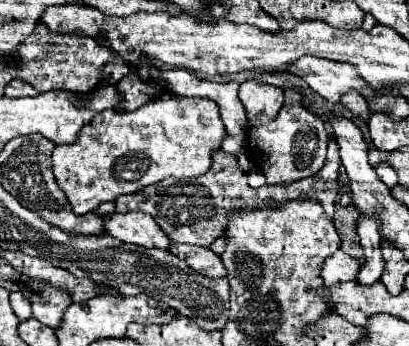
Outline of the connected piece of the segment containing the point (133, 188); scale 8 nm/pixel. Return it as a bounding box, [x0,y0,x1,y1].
[54,92,226,214]

